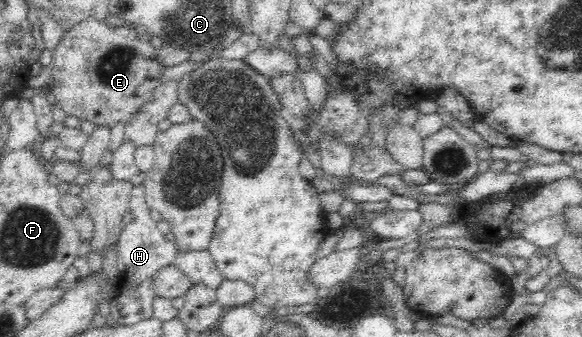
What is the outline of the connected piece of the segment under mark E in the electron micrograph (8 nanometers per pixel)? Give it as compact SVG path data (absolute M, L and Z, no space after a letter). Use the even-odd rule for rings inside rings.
M90 17L64 31L59 43L53 51L50 76L53 85L49 92L55 96L55 105L62 108L67 116L110 128L118 122L126 124L160 86L165 66L161 64L157 50L147 38L139 37L137 30L128 25L114 27Z

